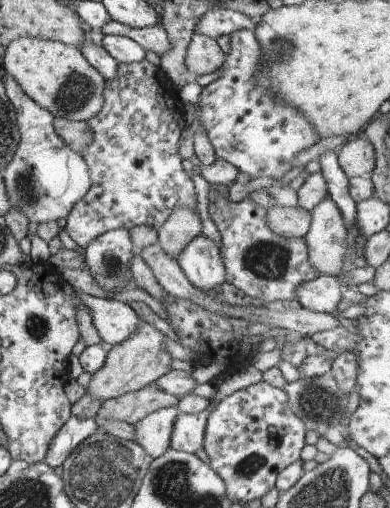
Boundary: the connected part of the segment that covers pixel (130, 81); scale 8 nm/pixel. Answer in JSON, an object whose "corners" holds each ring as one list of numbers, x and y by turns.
{"corners":[[146,58,142,62,119,64,114,80,107,80,105,84,102,110,87,121,93,135,92,142,81,154,90,170,90,190,74,204,64,227,70,239,85,250,92,240,110,230,126,228,130,231,136,226,158,230,176,208,192,208,198,212,196,188,190,174,184,170,183,158,178,152,178,141,183,133,178,118,183,108,175,87,161,73,161,68]]}

